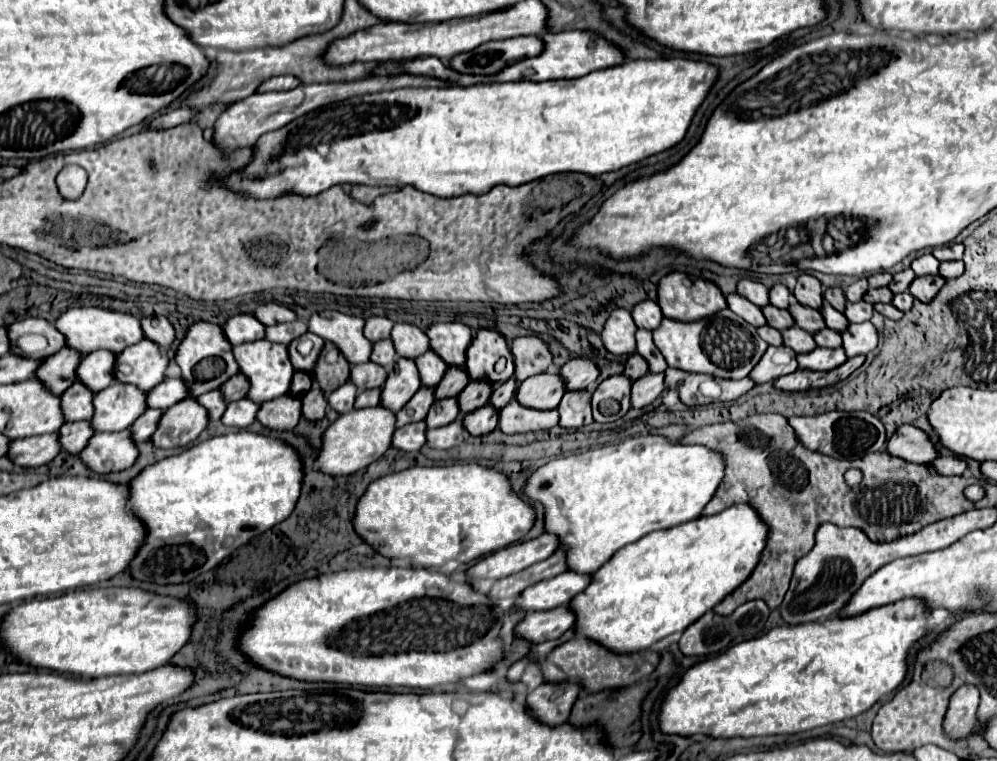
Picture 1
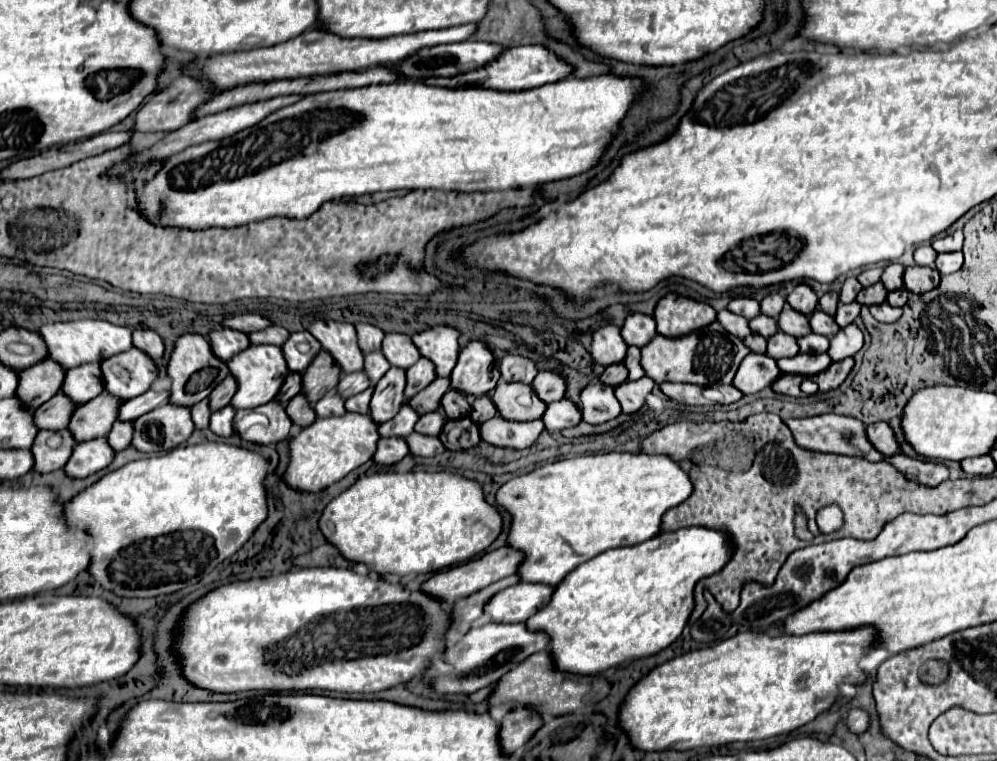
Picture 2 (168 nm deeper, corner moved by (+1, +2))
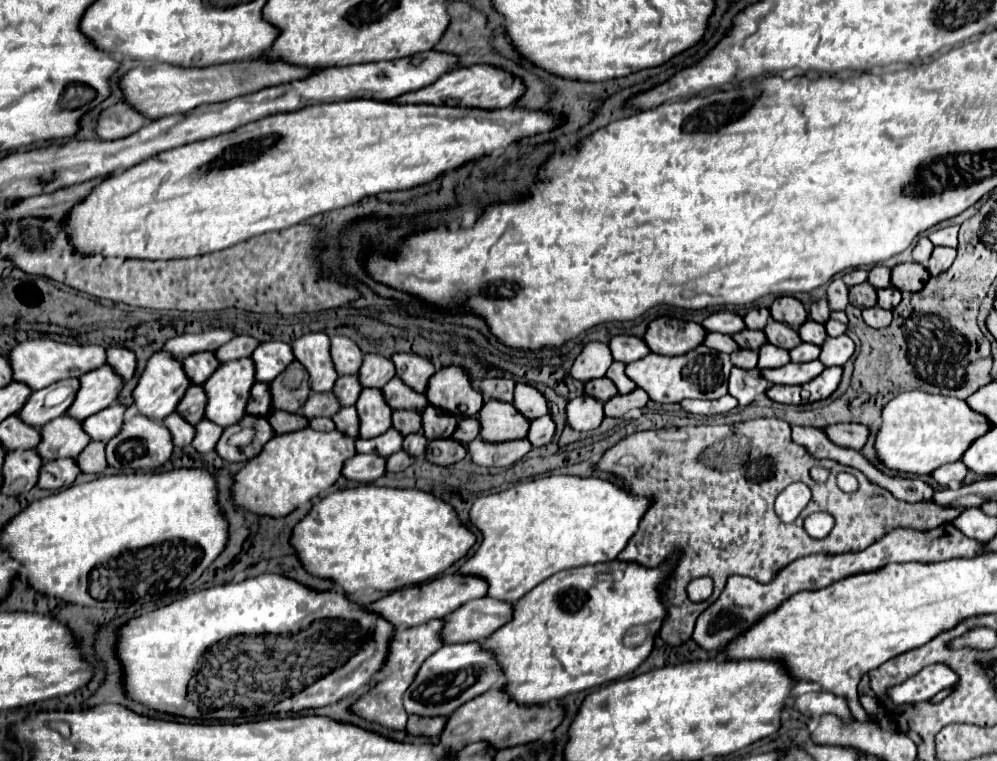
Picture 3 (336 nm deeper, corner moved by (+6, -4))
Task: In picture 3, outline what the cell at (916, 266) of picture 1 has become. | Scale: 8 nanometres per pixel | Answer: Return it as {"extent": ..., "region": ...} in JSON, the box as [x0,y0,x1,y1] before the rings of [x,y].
{"extent":[912,234,934,266],"region":[[[922,234],[922,236],[918,238],[914,250],[912,250],[912,260],[918,262],[918,264],[922,264],[922,266],[926,266],[926,264],[928,264],[928,258],[930,258],[930,254],[932,254],[932,250],[934,250],[934,244],[928,240],[926,234]]]}

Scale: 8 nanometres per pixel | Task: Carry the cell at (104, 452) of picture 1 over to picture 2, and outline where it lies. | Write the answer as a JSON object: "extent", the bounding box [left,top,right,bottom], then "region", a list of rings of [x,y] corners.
{"extent":[65,438,115,478],"region":[[[93,438],[93,442],[75,444],[65,472],[73,478],[85,478],[107,468],[115,458],[115,450],[109,446],[107,438]]]}

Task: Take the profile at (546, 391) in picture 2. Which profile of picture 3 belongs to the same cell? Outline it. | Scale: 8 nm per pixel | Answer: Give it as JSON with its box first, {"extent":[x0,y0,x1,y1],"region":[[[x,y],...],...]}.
{"extent":[514,384,548,420],"region":[[[516,384],[514,408],[520,414],[524,414],[528,420],[536,420],[536,418],[548,414],[548,404],[546,404],[544,396],[528,384]]]}

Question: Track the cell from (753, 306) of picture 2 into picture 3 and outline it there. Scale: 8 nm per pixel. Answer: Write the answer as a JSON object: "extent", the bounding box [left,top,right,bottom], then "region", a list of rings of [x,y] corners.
{"extent":[702,312,744,334],"region":[[[714,312],[702,322],[706,332],[720,332],[720,334],[736,334],[744,330],[744,320],[734,312]]]}

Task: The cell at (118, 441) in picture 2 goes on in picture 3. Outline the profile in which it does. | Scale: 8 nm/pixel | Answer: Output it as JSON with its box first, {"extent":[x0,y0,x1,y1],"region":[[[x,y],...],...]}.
{"extent":[76,442,106,474],"region":[[[90,442],[84,452],[76,458],[78,468],[82,474],[98,474],[104,472],[106,468],[106,458],[104,458],[104,442]]]}

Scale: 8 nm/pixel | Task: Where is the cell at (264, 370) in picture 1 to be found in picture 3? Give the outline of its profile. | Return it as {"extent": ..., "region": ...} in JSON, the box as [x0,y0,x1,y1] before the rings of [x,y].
{"extent":[204,358,254,428],"region":[[[250,358],[222,364],[204,382],[204,392],[208,396],[204,416],[222,428],[240,422],[254,382],[254,364]]]}

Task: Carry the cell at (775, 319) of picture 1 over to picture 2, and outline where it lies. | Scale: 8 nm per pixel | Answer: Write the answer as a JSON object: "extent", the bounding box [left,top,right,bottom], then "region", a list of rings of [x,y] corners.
{"extent":[749,314,779,338],"region":[[[759,314],[757,318],[753,318],[753,320],[749,322],[749,326],[751,326],[751,330],[753,330],[755,334],[761,334],[761,336],[765,336],[765,338],[773,336],[773,334],[779,330],[777,320],[775,320],[775,318],[769,318],[767,314]]]}

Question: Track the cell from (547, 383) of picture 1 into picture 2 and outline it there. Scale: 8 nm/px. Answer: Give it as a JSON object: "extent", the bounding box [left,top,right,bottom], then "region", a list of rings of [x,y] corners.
{"extent":[493,382,547,422],"region":[[[503,382],[501,386],[497,386],[493,392],[493,402],[503,418],[519,422],[541,418],[547,410],[547,404],[537,398],[533,386],[521,382]]]}

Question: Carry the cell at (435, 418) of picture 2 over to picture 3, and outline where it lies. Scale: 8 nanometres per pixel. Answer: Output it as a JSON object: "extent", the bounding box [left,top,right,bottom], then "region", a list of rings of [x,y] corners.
{"extent":[402,432,428,458],"region":[[[418,432],[418,434],[410,434],[410,436],[406,436],[402,448],[404,448],[410,456],[418,458],[418,456],[422,456],[422,454],[426,452],[426,444],[428,444],[428,440]]]}

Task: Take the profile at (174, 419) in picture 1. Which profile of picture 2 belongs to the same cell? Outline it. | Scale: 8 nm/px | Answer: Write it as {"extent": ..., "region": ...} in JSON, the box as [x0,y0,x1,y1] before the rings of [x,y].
{"extent":[131,402,195,454],"region":[[[165,402],[165,404],[157,406],[153,412],[147,412],[135,420],[135,434],[133,434],[131,444],[139,452],[159,454],[159,452],[167,452],[167,450],[177,448],[183,442],[187,442],[187,438],[193,434],[193,430],[195,430],[195,426],[193,426],[193,420],[189,418],[189,408],[173,406],[173,404]]]}

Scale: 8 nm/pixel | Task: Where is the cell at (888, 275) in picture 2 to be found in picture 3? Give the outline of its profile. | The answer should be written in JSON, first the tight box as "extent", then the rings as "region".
{"extent":[868,266,890,288],"region":[[[872,266],[868,270],[868,282],[874,286],[874,288],[888,288],[890,286],[890,268],[886,266]]]}

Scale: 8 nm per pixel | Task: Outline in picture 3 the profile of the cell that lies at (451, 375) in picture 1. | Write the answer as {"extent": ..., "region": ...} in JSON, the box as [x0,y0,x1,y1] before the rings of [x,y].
{"extent":[392,410,422,436],"region":[[[396,410],[396,412],[392,412],[392,426],[402,436],[408,436],[412,432],[420,432],[420,428],[422,428],[420,414],[414,410]]]}

